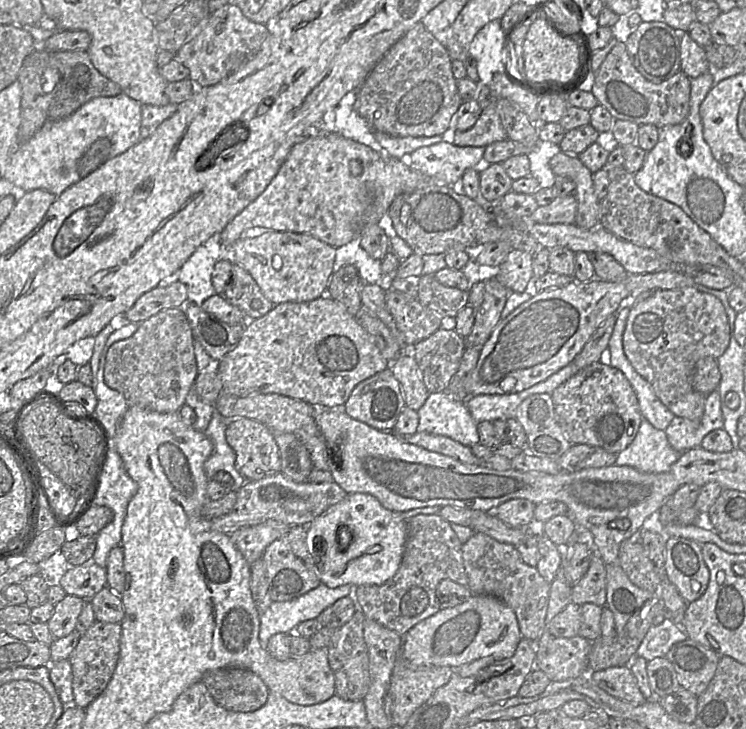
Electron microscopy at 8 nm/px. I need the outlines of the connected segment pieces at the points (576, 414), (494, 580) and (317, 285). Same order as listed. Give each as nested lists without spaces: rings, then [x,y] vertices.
[[[605,360],[579,370],[549,395],[556,420],[572,445],[585,444],[618,454],[634,440],[643,419],[631,384]]]
[[[474,532],[474,534],[462,544],[462,556],[468,577],[467,587],[472,593],[493,596],[503,601],[515,613],[522,637],[537,641],[545,630],[550,585],[539,574],[536,567],[527,565],[522,560],[515,546],[501,543],[482,532]]]
[[[268,231],[241,238],[233,244],[236,264],[255,280],[263,295],[274,305],[308,302],[326,295],[334,272],[336,248],[308,234]]]

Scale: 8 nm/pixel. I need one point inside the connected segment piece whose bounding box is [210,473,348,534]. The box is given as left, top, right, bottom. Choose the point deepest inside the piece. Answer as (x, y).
(277, 497)

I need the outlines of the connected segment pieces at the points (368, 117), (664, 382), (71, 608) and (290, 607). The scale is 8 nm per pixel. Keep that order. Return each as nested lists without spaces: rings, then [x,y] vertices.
[[[421,22],[407,31],[380,59],[355,92],[354,98],[355,110],[368,122],[372,131],[396,137],[449,136],[452,132],[452,117],[462,103],[447,49]]]
[[[696,287],[657,291],[650,298],[635,303],[630,309],[623,334],[624,353],[634,370],[649,383],[654,394],[675,417],[693,421],[702,418],[706,401],[706,395],[694,390],[692,386],[696,363],[707,356],[718,359],[726,351],[729,342],[729,320],[722,302]]]
[[[66,594],[66,596],[54,606],[53,615],[47,622],[47,626],[55,639],[63,638],[75,630],[78,616],[82,611],[85,601],[89,600]]]
[[[321,583],[309,592],[289,601],[273,602],[260,614],[259,640],[267,651],[269,639],[278,633],[295,633],[298,624],[316,619],[322,611],[338,599],[352,595],[354,588],[349,584],[329,588]]]

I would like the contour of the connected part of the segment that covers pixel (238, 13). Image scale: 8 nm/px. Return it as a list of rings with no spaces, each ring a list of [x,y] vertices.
[[[227,4],[209,16],[200,30],[175,53],[175,59],[189,70],[191,81],[201,87],[209,87],[251,60],[268,36],[268,25],[249,20],[236,4]]]

